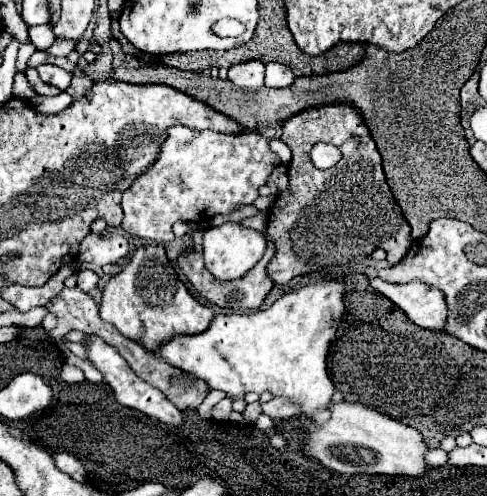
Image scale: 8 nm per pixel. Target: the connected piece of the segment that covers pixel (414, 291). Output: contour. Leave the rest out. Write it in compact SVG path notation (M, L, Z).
M371 278L369 286L399 306L405 316L417 326L443 330L445 324L445 298L433 286L425 286L421 280L411 280L407 284L391 284L381 278Z

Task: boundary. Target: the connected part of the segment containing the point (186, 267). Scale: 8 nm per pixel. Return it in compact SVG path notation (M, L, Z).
M263 230L263 236L265 236L265 240L267 240L265 254L263 254L261 262L259 262L243 280L237 280L237 282L221 282L221 280L213 278L213 276L209 274L209 270L205 270L203 254L201 254L201 252L195 252L195 250L193 250L191 254L187 254L187 256L179 256L179 266L181 266L183 274L187 276L187 280L193 284L193 288L195 288L203 298L207 298L209 302L213 302L213 304L217 304L217 306L221 306L221 308L229 308L229 310L233 310L233 312L259 310L261 304L263 304L263 300L267 298L267 294L269 294L271 288L273 288L273 280L267 276L267 266L269 266L273 254L275 254L275 244L273 244L273 240L267 236L265 230Z

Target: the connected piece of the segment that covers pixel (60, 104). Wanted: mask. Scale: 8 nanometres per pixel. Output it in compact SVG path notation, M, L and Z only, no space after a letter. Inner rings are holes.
M61 92L61 94L51 96L51 98L47 98L47 96L35 96L35 100L33 100L35 108L37 108L39 112L43 112L43 114L59 114L59 112L65 110L71 102L73 102L73 98L71 98L67 92Z

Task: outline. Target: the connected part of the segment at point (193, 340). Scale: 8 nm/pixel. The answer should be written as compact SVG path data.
M319 280L311 286L295 290L281 296L269 310L259 310L251 314L219 314L213 318L211 326L201 334L181 334L173 336L163 346L151 348L151 354L169 362L193 378L203 380L211 390L221 390L229 398L243 398L247 392L271 392L275 396L289 396L301 406L301 414L311 416L315 422L329 418L327 404L335 392L333 382L327 376L327 352L329 342L335 338L337 324L343 314L343 282Z

